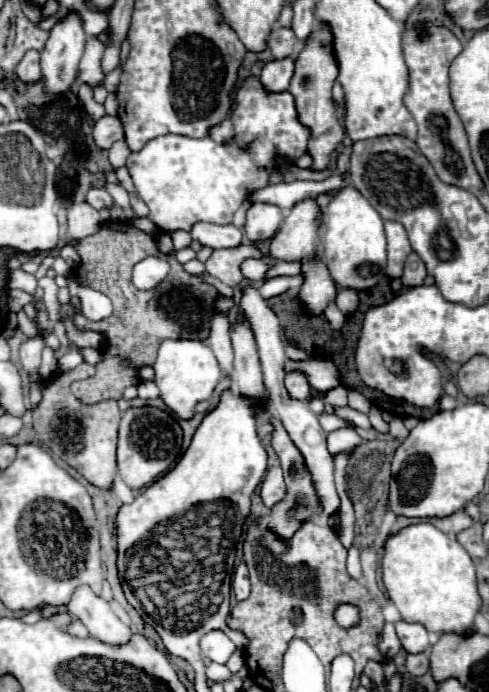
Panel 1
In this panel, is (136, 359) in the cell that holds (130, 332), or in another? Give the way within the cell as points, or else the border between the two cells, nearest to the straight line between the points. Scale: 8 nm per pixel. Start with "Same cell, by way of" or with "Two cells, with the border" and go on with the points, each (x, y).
Same cell, by way of (138, 344)

